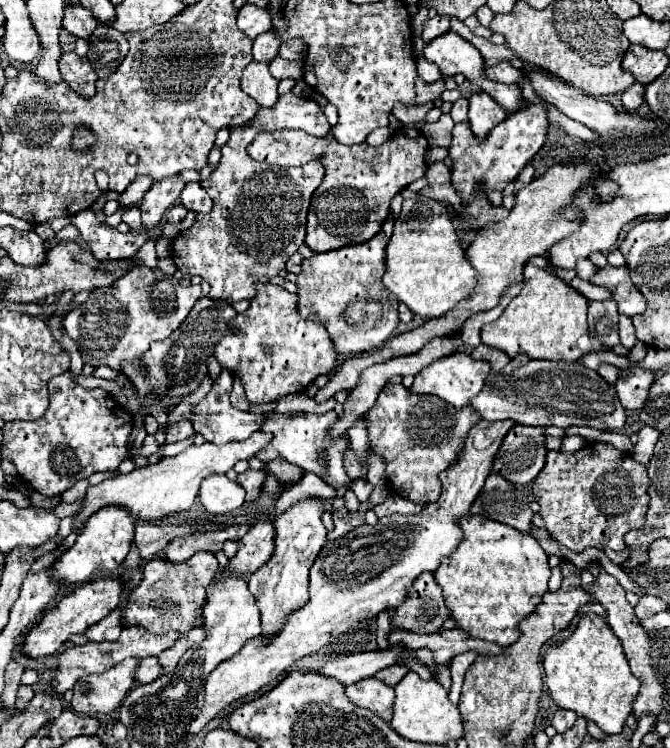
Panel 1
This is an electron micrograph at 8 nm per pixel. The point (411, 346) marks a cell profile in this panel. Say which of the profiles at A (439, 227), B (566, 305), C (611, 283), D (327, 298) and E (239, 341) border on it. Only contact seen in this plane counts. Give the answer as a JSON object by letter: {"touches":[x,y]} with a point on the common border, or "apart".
{"A":{"touches":[467,296]},"B":{"touches":[521,271]},"C":"apart","D":{"touches":[367,351]},"E":{"touches":[335,367]}}

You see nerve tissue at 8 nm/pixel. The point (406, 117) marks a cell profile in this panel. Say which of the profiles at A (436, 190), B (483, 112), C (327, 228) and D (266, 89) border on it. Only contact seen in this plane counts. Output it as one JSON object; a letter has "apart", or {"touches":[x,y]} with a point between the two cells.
{"A":"apart","B":"apart","C":{"touches":[411,127]},"D":"apart"}

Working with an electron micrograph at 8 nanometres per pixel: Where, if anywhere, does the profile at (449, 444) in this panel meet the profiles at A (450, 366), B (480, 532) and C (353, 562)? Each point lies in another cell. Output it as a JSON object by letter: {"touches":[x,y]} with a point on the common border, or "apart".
{"A":{"touches":[439,397]},"B":"apart","C":{"touches":[451,464]}}

